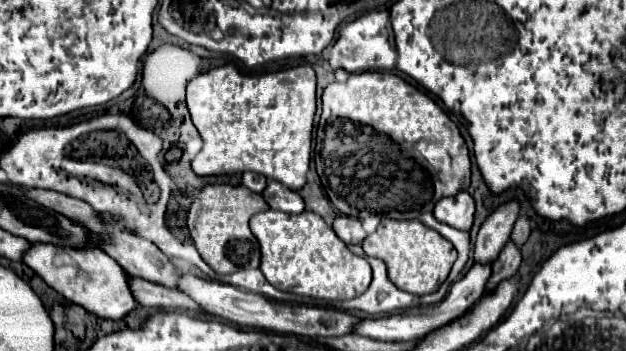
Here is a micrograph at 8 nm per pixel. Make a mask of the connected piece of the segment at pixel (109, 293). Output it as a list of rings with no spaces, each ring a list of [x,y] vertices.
[[[31,244],[31,248],[23,254],[23,262],[69,302],[83,306],[87,312],[99,318],[119,320],[137,306],[137,300],[129,290],[127,272],[101,248],[63,248],[57,244]]]

